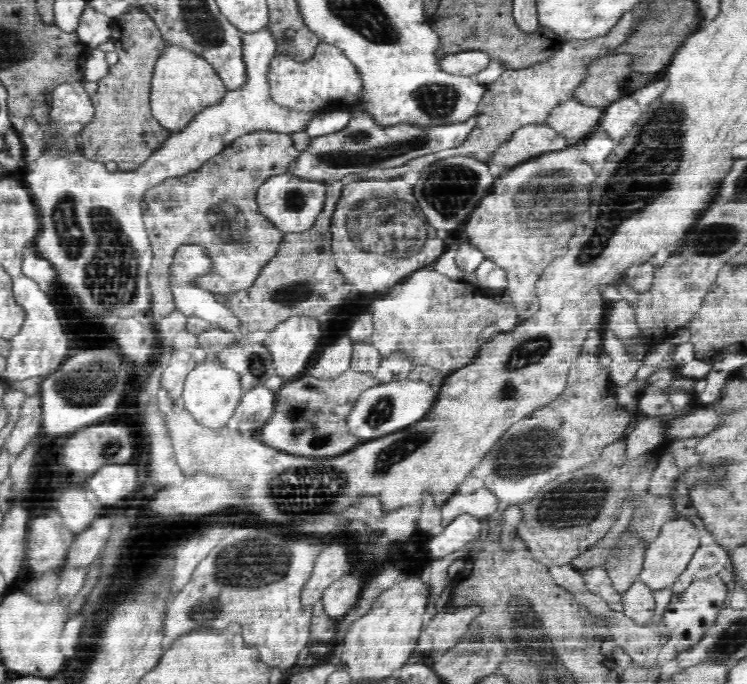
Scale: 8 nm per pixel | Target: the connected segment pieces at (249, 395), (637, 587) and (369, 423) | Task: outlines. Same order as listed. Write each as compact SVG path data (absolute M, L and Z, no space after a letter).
M266 383L244 390L236 412L232 414L238 430L246 432L260 428L273 414L276 401L277 391L266 386Z
M639 576L624 590L622 595L622 612L644 625L654 616L655 602L650 588Z
M410 378L380 383L365 390L352 409L347 423L352 434L370 440L380 438L390 432L408 428L422 420L433 409L438 400L441 386L434 386L430 380L412 380Z

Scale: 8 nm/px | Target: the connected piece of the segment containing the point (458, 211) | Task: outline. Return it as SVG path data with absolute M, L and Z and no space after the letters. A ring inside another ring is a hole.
M450 156L422 168L413 190L426 214L427 222L430 222L434 228L442 228L442 230L454 230L456 226L466 222L476 202L480 202L494 184L495 177L489 170L485 161L473 156Z

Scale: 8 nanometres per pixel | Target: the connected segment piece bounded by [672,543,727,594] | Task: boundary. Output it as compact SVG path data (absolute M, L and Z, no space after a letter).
M699 545L694 550L690 562L686 568L678 574L678 578L672 584L673 594L678 594L694 580L700 578L708 578L717 575L726 564L727 554L720 545Z

